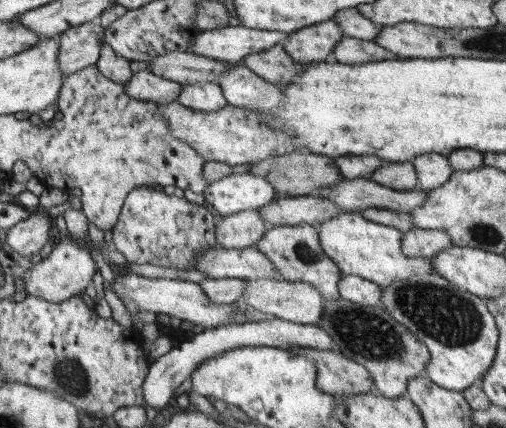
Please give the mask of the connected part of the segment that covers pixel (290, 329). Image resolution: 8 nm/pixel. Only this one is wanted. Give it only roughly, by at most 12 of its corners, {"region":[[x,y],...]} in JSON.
{"region":[[247,317],[201,329],[149,363],[143,409],[161,411],[203,361],[239,347],[333,349],[319,325]]}

